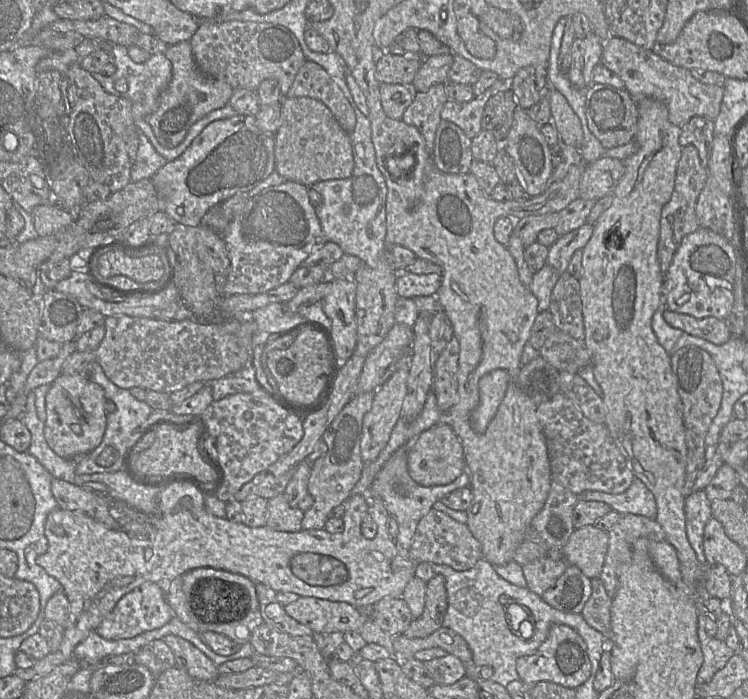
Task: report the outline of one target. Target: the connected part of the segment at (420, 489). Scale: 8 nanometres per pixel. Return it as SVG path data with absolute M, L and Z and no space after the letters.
M409 444L404 445L390 457L375 476L368 491L369 498L379 498L384 502L387 511L398 523L398 535L394 540L397 555L391 563L393 570L401 570L415 563L410 554L410 545L419 521L433 508L434 503L456 489L469 487L471 481L470 471L466 465L462 474L450 484L422 486L416 483L408 471L408 449Z

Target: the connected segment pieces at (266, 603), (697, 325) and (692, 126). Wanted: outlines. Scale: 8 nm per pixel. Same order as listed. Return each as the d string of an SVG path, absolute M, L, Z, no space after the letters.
M255 583L257 599L263 622L290 636L313 637L313 631L291 618L276 599L276 592L271 588Z
M669 309L663 313L664 320L672 327L681 329L695 337L705 339L713 344L721 345L732 337L726 322L714 317L697 319Z
M703 116L693 117L681 128L679 143L682 147L693 145L699 152L703 166L708 168L714 139L714 121Z

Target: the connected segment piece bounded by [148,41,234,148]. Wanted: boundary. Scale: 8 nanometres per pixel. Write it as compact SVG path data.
M190 41L171 45L164 55L172 63L172 78L161 92L156 110L148 117L158 142L167 148L178 146L190 127L206 114L224 107L233 95L234 89L226 82L212 79L198 69Z

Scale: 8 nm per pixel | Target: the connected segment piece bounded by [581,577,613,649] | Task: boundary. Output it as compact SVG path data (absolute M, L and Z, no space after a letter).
M599 577L591 579L591 595L581 614L589 626L603 635L606 644L610 644L610 649L613 641L611 602L612 599L607 595L601 579Z

